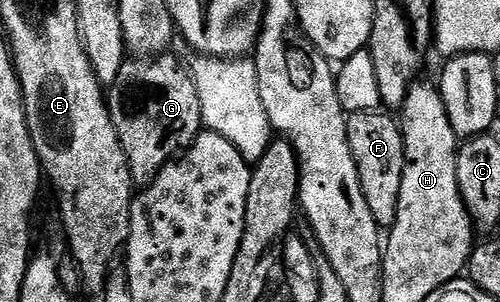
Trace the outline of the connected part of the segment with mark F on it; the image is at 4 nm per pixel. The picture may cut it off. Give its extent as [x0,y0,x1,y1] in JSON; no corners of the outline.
[348,111,403,225]

